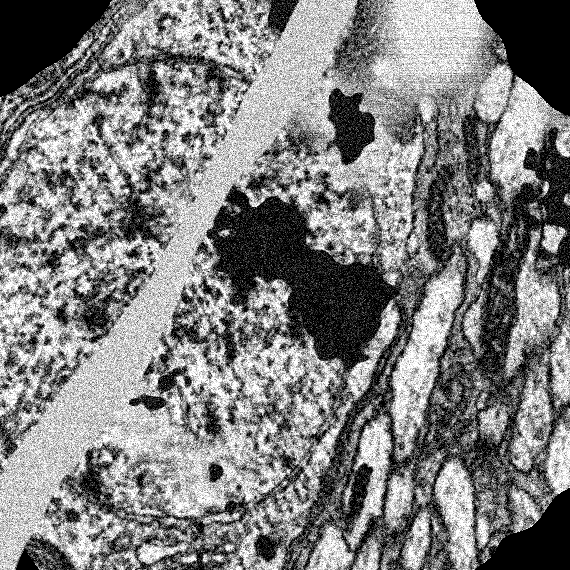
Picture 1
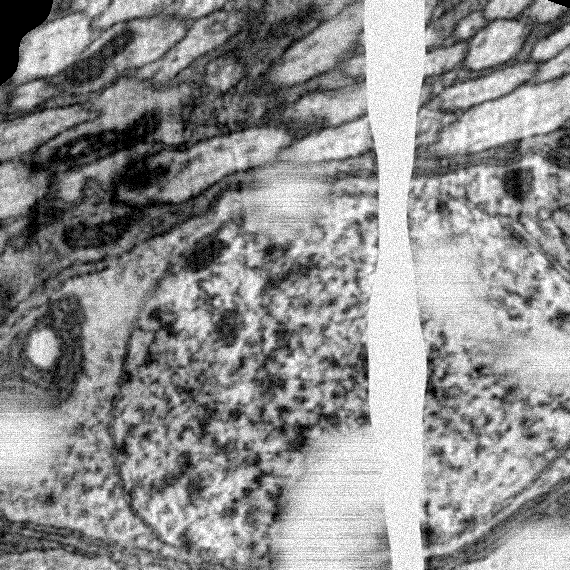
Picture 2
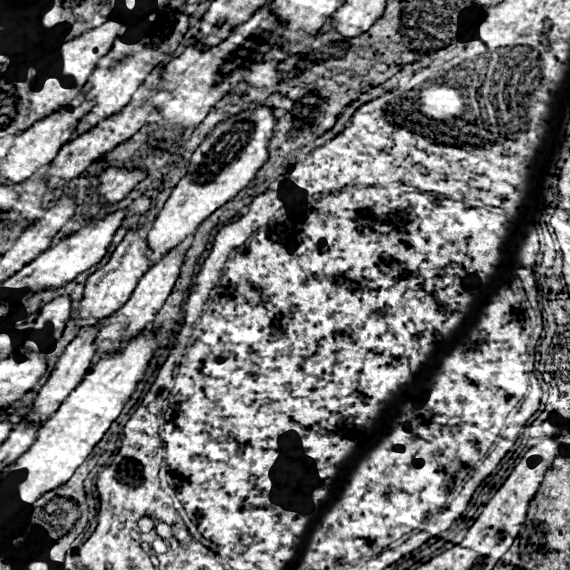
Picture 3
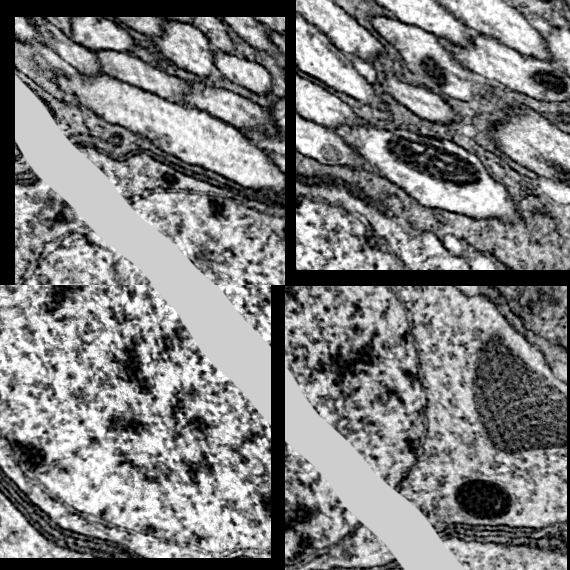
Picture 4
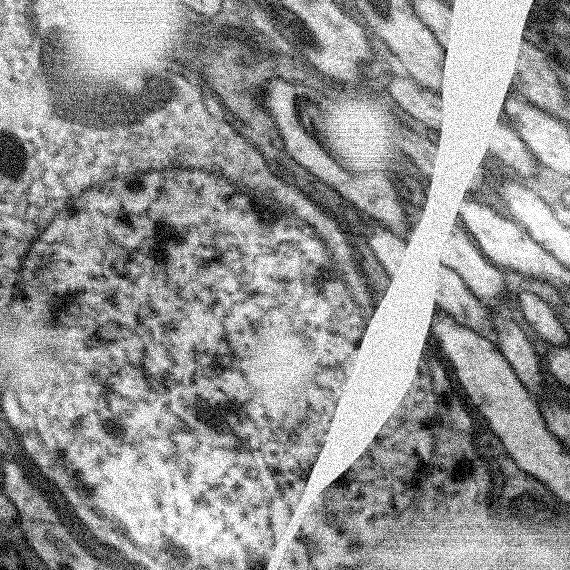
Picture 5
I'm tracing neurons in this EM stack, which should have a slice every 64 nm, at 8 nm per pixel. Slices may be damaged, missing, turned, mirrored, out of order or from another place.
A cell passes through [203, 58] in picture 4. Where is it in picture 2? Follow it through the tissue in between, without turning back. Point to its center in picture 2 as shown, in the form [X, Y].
[500, 41]

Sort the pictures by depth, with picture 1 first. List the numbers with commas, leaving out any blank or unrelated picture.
1, 2, 3, 5, 4

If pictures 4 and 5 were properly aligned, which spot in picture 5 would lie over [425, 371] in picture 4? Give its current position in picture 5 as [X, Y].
[141, 166]

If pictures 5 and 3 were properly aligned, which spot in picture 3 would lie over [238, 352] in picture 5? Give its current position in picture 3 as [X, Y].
[323, 379]

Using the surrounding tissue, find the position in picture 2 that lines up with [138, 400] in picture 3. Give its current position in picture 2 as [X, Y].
[450, 171]

